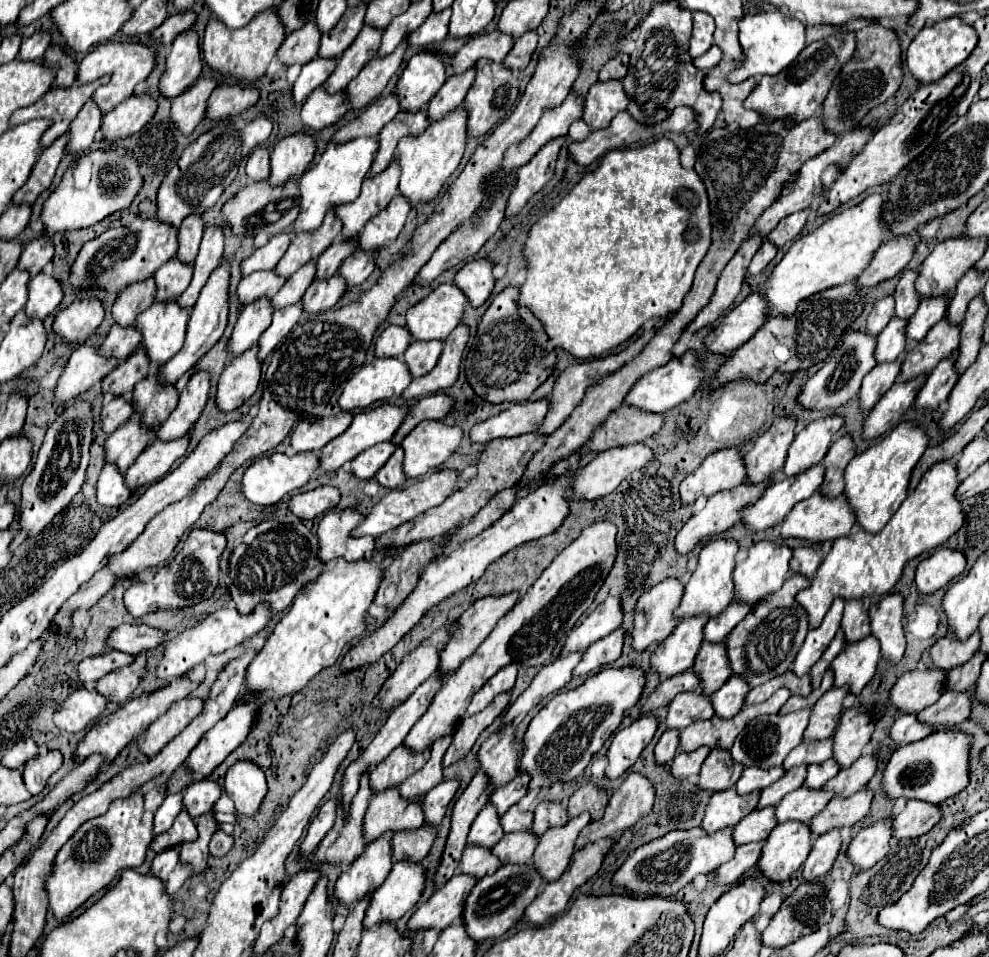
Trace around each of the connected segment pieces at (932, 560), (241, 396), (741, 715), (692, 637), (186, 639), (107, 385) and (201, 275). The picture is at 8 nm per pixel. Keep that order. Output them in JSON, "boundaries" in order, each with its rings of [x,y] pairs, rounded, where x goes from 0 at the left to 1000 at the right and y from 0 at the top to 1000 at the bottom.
{"boundaries":[[[[948,573],[940,583],[932,585],[926,594],[926,617],[932,623],[944,621],[946,617],[959,612],[963,604],[975,598],[977,585],[971,577]]],[[[259,362],[237,374],[224,389],[218,403],[218,426],[233,431],[251,418],[263,399],[263,378],[259,374]]],[[[789,719],[785,725],[781,725],[775,734],[752,738],[742,750],[730,752],[730,750],[718,750],[718,752],[704,752],[696,761],[688,765],[688,784],[700,786],[708,780],[716,782],[732,782],[738,784],[742,777],[742,771],[750,765],[750,761],[764,748],[770,746],[785,746],[791,736],[799,729],[797,719]]],[[[702,644],[690,648],[684,658],[661,679],[657,694],[667,708],[684,706],[702,694],[704,681],[712,669],[710,656],[716,644]]],[[[261,631],[261,633],[257,635],[257,639],[251,642],[251,644],[243,644],[243,639],[239,639],[237,633],[224,635],[224,637],[216,639],[216,642],[212,642],[206,650],[198,652],[196,656],[186,658],[180,667],[170,669],[170,671],[168,671],[168,679],[166,679],[166,688],[164,688],[164,692],[160,694],[160,700],[158,700],[158,702],[160,702],[162,708],[172,708],[172,711],[176,711],[176,708],[188,704],[188,702],[190,702],[192,698],[196,698],[198,694],[206,692],[210,685],[224,683],[226,679],[233,679],[233,677],[245,673],[245,671],[247,671],[249,667],[253,667],[255,662],[265,660],[265,658],[271,654],[273,646],[275,646],[275,637],[271,635],[271,631]]],[[[142,364],[138,366],[127,378],[119,380],[105,397],[103,397],[103,412],[109,416],[125,414],[135,408],[135,403],[150,393],[150,374],[148,368]]],[[[208,238],[204,255],[202,255],[202,263],[198,268],[196,274],[196,288],[192,299],[186,303],[184,309],[180,309],[180,318],[184,322],[194,322],[194,318],[198,316],[198,309],[202,307],[202,303],[206,301],[206,297],[210,295],[212,284],[216,284],[224,272],[224,263],[226,263],[226,245],[224,238]]]]}

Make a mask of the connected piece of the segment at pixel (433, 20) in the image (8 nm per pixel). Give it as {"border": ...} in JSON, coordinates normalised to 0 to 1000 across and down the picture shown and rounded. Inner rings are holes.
{"border":[[[455,8],[445,13],[445,15],[435,15],[433,21],[413,38],[413,48],[419,50],[433,50],[433,48],[443,48],[451,36],[453,36],[453,21],[455,21]]]}

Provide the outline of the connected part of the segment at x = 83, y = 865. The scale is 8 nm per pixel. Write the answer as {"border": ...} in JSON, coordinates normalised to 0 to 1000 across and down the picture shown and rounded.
{"border":[[[138,828],[125,836],[117,836],[107,851],[85,859],[73,871],[73,876],[57,892],[53,911],[47,915],[44,924],[51,953],[57,961],[67,961],[91,936],[109,928],[123,909],[140,907],[146,901],[148,888],[156,876],[154,855],[156,848],[146,844],[146,834]]]}

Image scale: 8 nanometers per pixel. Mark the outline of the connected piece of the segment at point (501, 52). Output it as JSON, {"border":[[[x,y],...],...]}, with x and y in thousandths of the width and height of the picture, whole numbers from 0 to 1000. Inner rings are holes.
{"border":[[[504,31],[495,33],[495,36],[485,36],[485,38],[477,38],[459,59],[455,65],[455,73],[459,77],[467,77],[473,71],[477,71],[481,67],[481,63],[485,61],[493,61],[499,65],[508,65],[512,61],[512,56],[518,50],[518,38],[508,36]]]}

